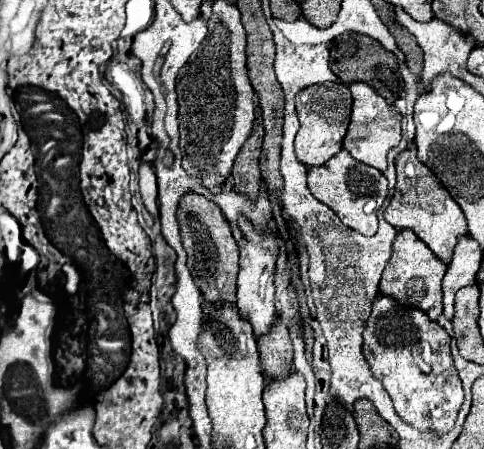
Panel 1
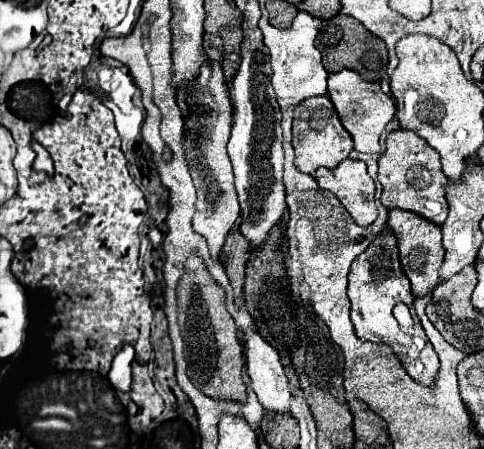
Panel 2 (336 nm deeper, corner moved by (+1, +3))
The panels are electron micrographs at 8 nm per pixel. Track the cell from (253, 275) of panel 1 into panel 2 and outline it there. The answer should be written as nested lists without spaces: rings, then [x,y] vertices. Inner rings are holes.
[[[252,327],[246,335],[246,371],[252,379],[252,389],[258,395],[264,411],[288,413],[290,411],[290,387],[278,353],[270,347]]]

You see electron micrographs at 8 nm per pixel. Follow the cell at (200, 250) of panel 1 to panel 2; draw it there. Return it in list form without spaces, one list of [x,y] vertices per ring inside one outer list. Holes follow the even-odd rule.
[[[194,255],[194,259],[186,261],[186,275],[182,277],[182,283],[178,283],[178,323],[180,331],[184,337],[184,351],[186,351],[186,361],[188,361],[188,375],[192,383],[208,397],[212,399],[226,399],[226,401],[246,401],[246,385],[242,381],[242,365],[244,365],[244,355],[242,347],[236,337],[236,325],[226,311],[224,305],[224,289],[210,277],[206,271],[202,259]]]

